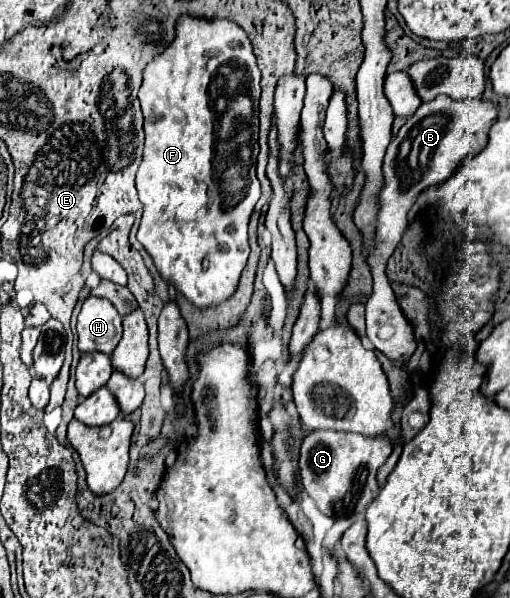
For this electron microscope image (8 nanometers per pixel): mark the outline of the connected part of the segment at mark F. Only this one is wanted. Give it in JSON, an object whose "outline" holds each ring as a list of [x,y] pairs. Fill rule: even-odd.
{"outline":[[[181,17],[177,23],[177,35],[175,41],[165,49],[165,53],[161,57],[155,57],[143,71],[143,85],[139,89],[139,101],[141,101],[141,109],[143,109],[143,117],[145,117],[145,151],[143,151],[143,161],[139,165],[137,171],[137,191],[139,191],[139,199],[143,203],[143,217],[141,217],[141,225],[137,231],[137,241],[145,247],[145,251],[151,255],[159,275],[163,281],[167,281],[169,285],[173,283],[173,287],[183,293],[183,297],[195,305],[197,309],[211,309],[221,305],[223,301],[227,301],[239,283],[241,271],[247,265],[247,257],[249,257],[249,241],[247,241],[247,223],[249,217],[253,213],[253,207],[257,203],[257,199],[261,197],[261,187],[259,183],[251,183],[251,167],[253,165],[239,165],[239,171],[233,169],[231,165],[225,165],[223,161],[217,163],[217,125],[221,123],[221,113],[217,113],[217,103],[227,103],[225,109],[229,109],[229,103],[233,103],[239,97],[239,89],[237,87],[253,87],[257,89],[257,93],[253,91],[251,105],[253,105],[253,113],[251,119],[245,121],[245,125],[249,125],[249,137],[257,137],[259,133],[259,111],[257,111],[257,101],[259,101],[259,69],[255,63],[255,55],[251,49],[251,41],[247,37],[247,33],[235,25],[233,21],[223,21],[223,19],[193,19],[193,17]]]}

